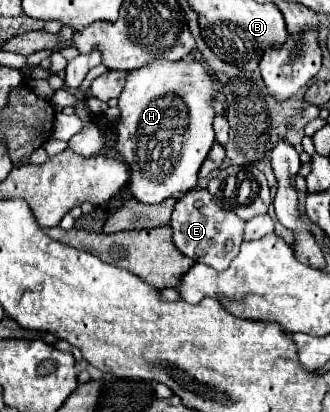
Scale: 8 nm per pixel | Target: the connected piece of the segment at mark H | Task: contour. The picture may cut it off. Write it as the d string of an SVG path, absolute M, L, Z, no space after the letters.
M157 59L147 63L141 69L127 71L125 91L119 95L119 139L117 139L117 153L131 169L129 189L135 199L143 203L161 203L167 197L179 197L175 193L187 193L195 187L199 169L215 143L213 135L213 103L217 95L217 79L205 69L205 65L197 59L181 59L181 61L167 61Z

